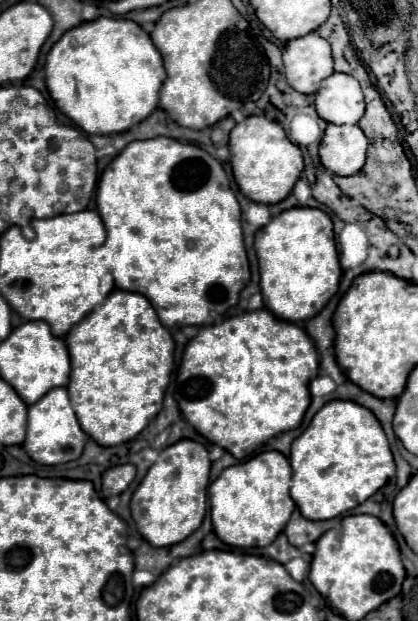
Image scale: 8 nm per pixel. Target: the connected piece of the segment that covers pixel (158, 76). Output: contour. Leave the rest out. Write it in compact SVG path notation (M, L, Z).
M106 16L64 32L48 52L44 70L52 100L86 134L118 134L148 118L166 78L150 36L132 20Z

